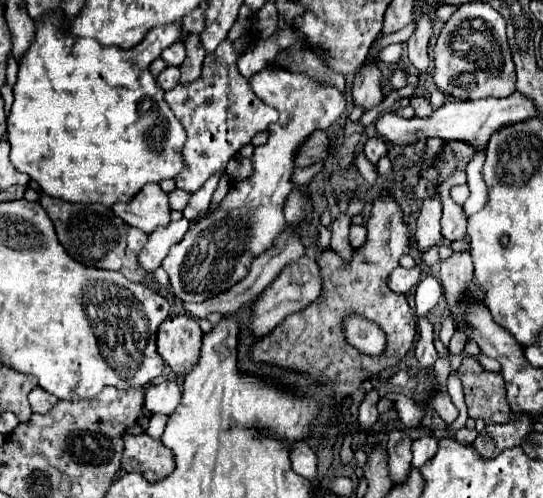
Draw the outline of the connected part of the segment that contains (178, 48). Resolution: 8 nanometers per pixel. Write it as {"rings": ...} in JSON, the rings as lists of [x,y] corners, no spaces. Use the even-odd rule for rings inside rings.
{"rings":[[[175,42],[169,48],[165,48],[165,52],[161,52],[161,58],[169,66],[179,66],[185,60],[185,46],[183,46],[183,42]]]}

